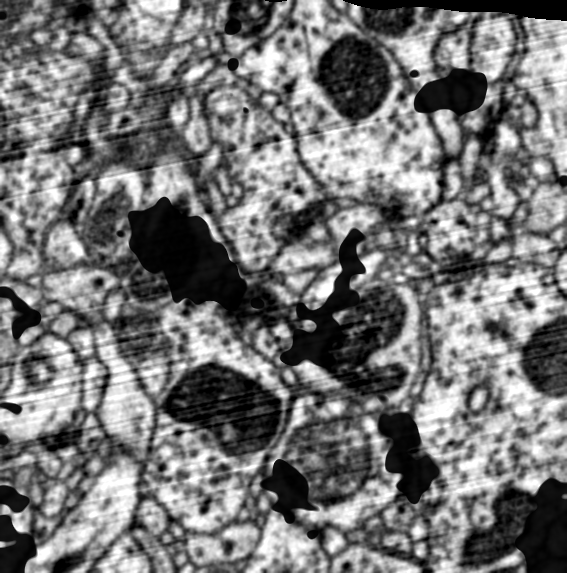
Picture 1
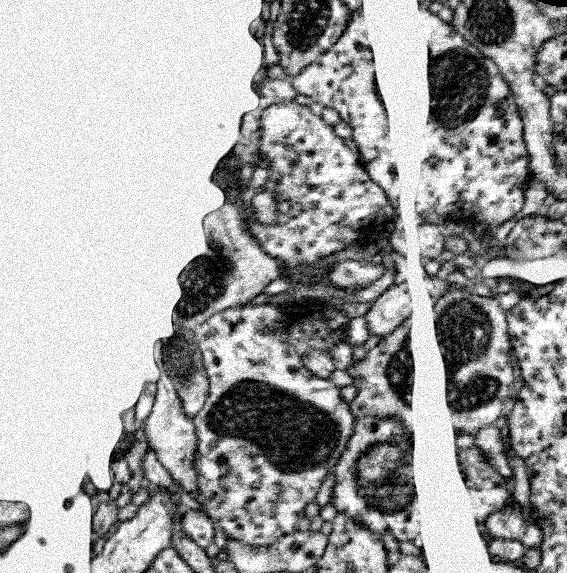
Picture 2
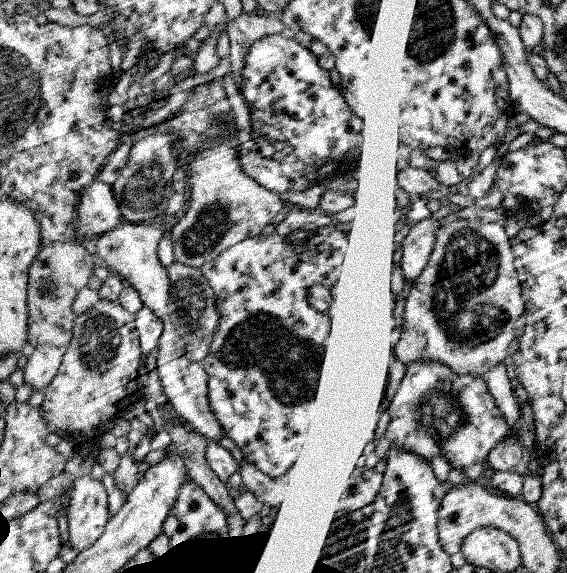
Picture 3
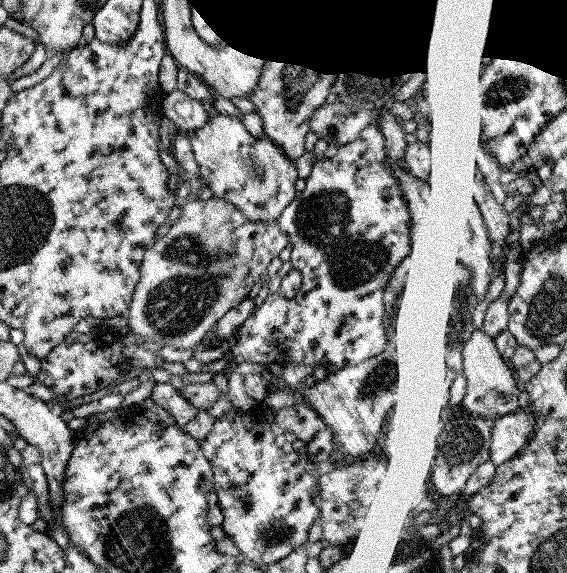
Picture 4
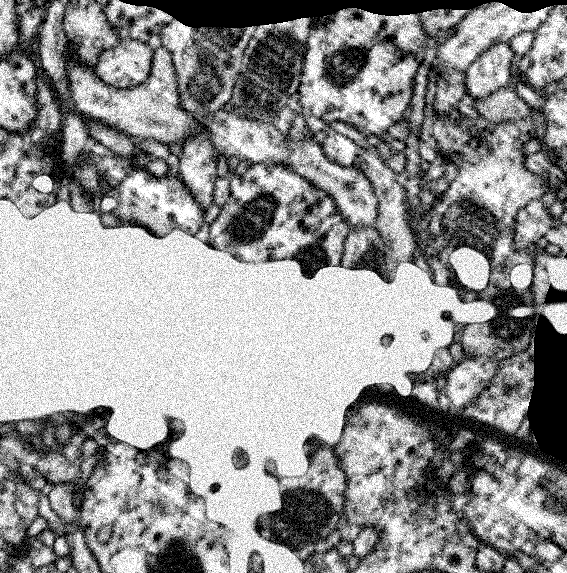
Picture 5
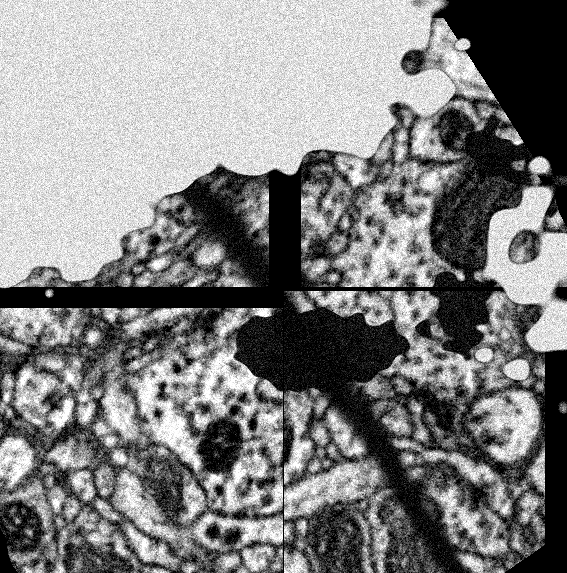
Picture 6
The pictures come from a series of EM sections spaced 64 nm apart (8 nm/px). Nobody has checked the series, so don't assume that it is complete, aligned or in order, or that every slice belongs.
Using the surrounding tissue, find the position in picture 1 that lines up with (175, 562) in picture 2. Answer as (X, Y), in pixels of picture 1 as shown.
(131, 547)

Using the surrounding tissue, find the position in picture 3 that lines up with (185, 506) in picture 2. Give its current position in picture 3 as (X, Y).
(201, 443)

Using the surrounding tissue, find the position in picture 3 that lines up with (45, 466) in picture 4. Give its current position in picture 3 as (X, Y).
(532, 72)

